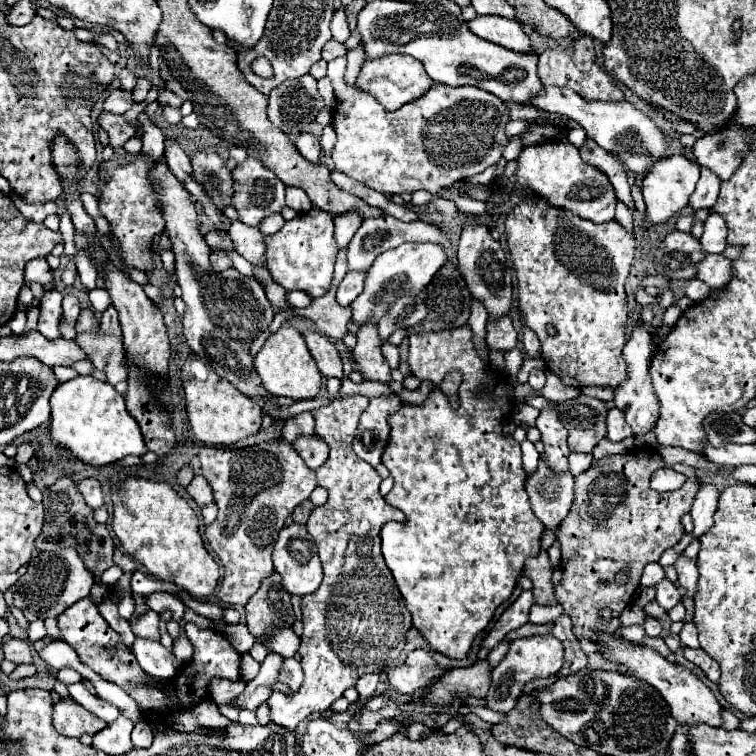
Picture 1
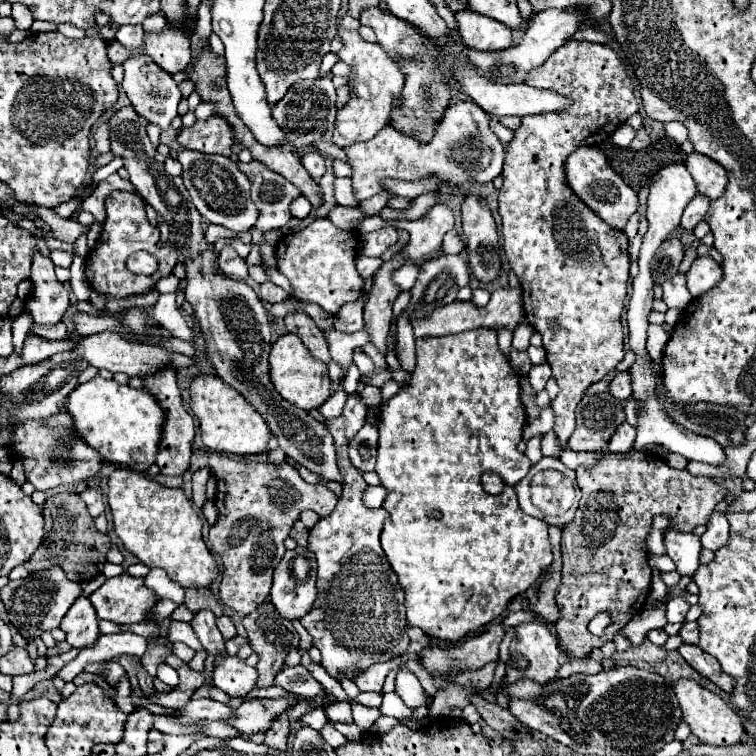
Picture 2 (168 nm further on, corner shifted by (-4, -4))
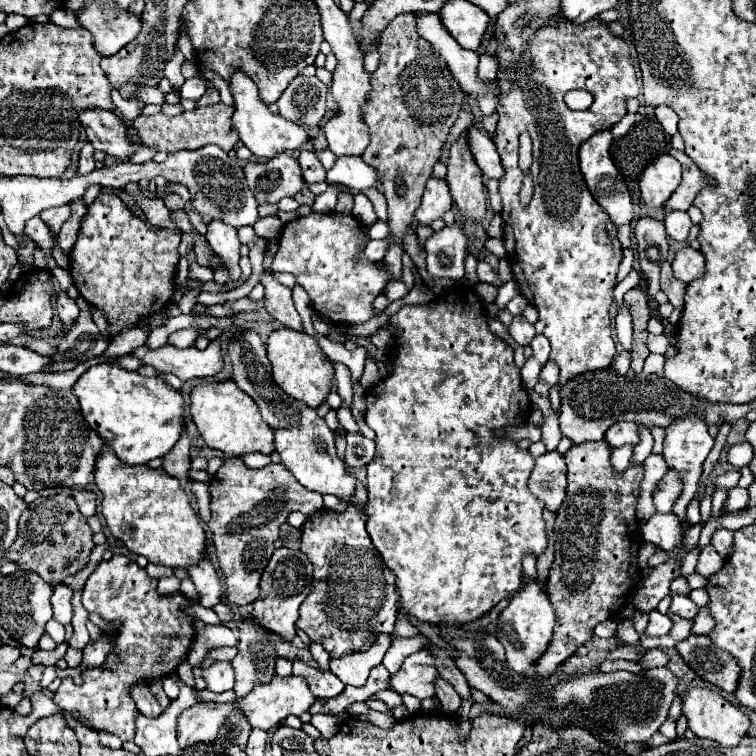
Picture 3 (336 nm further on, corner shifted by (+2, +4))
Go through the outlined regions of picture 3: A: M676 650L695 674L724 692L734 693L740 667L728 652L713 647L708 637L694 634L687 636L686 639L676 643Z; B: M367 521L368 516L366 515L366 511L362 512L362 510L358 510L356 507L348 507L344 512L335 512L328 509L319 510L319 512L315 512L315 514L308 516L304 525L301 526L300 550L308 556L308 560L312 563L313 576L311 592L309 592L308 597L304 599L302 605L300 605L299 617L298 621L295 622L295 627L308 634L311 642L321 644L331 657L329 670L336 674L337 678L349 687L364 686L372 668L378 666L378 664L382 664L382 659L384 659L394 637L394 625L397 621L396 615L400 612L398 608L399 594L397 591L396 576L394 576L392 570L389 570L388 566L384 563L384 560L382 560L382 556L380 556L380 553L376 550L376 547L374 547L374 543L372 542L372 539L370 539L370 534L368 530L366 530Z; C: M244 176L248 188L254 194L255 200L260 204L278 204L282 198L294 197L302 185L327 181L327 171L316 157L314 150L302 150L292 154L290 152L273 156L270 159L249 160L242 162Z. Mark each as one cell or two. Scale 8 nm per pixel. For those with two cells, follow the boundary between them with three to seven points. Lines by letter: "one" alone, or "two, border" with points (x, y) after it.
A: one
B: two, border (392, 635), (380, 634), (366, 649), (331, 658)
C: two, border (295, 155), (300, 169), (305, 182)

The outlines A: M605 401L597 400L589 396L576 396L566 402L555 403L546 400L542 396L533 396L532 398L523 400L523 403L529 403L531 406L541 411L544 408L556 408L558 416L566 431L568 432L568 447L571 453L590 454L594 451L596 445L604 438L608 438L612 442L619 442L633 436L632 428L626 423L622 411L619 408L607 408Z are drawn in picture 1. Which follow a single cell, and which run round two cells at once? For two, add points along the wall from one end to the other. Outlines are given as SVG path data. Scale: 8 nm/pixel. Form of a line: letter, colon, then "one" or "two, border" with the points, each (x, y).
A: two, border (609, 410), (605, 415), (605, 437)

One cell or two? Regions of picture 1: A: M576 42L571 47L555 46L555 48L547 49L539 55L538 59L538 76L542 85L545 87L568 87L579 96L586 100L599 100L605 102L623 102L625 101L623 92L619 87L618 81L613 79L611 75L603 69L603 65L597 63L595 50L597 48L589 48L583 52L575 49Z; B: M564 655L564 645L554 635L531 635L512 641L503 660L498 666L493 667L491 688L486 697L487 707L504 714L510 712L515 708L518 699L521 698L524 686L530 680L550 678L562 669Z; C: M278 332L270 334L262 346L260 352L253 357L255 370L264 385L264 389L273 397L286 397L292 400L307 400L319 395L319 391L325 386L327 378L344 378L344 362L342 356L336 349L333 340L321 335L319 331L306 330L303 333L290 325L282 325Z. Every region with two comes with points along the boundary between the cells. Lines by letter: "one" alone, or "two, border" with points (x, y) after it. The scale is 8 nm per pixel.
A: one
B: one
C: two, border (303, 333), (302, 337), (307, 349), (324, 379)

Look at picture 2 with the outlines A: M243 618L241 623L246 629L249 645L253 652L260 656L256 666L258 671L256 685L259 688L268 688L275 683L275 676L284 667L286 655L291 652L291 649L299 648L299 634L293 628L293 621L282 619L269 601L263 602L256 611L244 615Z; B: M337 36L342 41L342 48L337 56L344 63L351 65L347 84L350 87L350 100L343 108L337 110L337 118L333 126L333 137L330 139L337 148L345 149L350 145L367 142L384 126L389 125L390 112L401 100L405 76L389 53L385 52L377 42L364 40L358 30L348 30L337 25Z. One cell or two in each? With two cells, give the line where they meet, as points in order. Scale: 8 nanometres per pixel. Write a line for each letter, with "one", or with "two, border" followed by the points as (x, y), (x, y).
A: one
B: one

